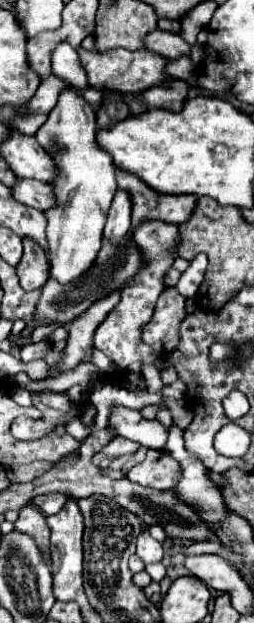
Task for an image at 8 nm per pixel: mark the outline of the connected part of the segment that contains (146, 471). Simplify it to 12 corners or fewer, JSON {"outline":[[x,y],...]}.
{"outline":[[148,450],[146,460],[126,476],[140,486],[170,490],[178,466],[162,452]]}

